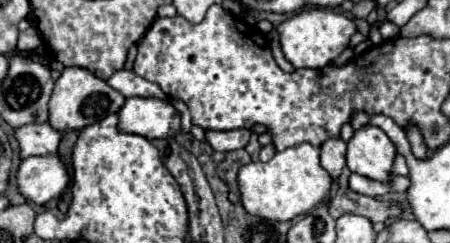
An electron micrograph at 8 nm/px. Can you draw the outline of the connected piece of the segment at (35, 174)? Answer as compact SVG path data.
M32 156L22 160L16 182L20 194L34 204L46 204L52 198L58 198L70 184L70 176L62 160L52 156Z

